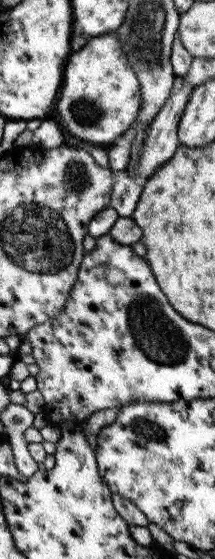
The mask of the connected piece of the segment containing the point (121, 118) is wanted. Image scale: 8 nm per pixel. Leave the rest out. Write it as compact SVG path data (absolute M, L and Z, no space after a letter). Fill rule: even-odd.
M117 32L106 33L91 37L80 50L71 53L54 111L74 137L109 147L136 123L142 105L140 96L140 81L122 50Z

